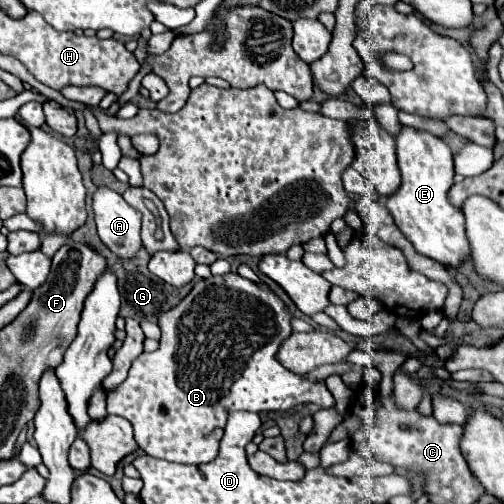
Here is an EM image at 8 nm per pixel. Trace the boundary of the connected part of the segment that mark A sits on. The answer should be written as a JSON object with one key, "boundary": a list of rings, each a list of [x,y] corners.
{"boundary":[[[98,187],[94,193],[94,215],[102,243],[118,259],[134,259],[142,247],[142,213],[130,207],[122,195],[108,187]]]}

